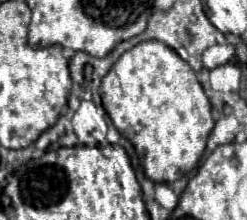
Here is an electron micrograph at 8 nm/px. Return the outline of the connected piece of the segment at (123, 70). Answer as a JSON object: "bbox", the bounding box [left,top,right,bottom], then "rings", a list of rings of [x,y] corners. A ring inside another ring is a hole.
{"bbox":[100,41,214,183],"rings":[[[144,41],[126,51],[102,79],[100,95],[114,127],[136,147],[146,177],[156,183],[172,183],[192,171],[214,127],[212,105],[197,73],[170,47],[160,41]]]}

